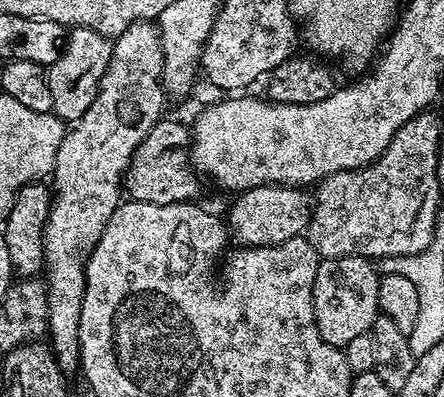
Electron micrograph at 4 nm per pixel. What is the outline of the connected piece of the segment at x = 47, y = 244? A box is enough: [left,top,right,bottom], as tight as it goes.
[44,21,168,372]

